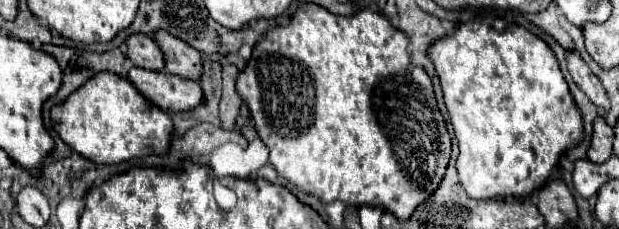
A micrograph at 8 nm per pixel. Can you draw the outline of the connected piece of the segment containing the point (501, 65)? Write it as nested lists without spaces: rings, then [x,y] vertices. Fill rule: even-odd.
[[[496,16],[462,22],[452,34],[438,38],[438,42],[430,46],[430,62],[434,62],[440,78],[444,106],[460,148],[456,160],[460,184],[470,198],[488,200],[496,194],[514,194],[516,198],[530,196],[550,178],[560,156],[582,138],[582,118],[578,118],[580,114],[554,52],[526,28],[508,24]]]

